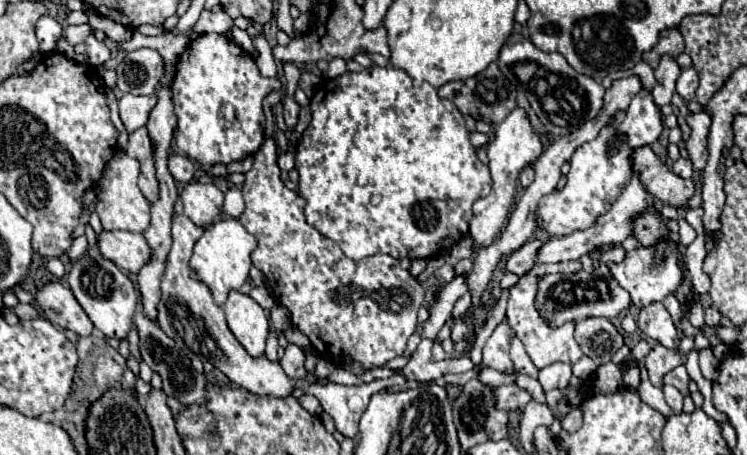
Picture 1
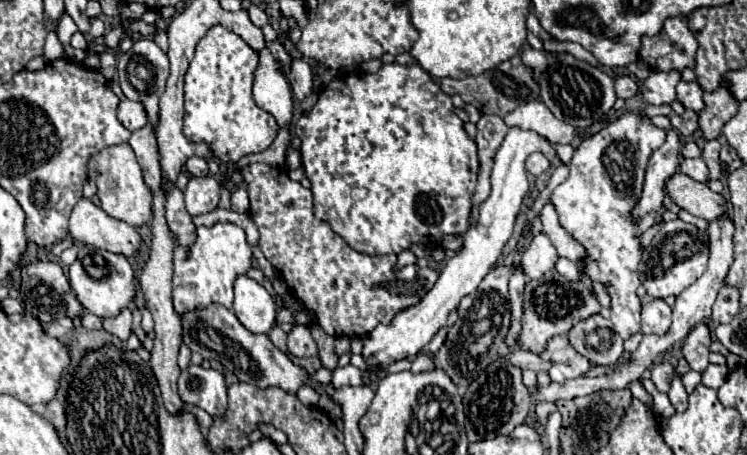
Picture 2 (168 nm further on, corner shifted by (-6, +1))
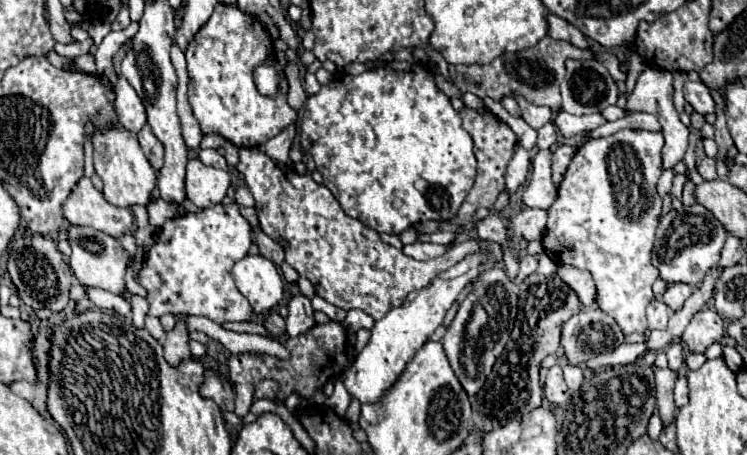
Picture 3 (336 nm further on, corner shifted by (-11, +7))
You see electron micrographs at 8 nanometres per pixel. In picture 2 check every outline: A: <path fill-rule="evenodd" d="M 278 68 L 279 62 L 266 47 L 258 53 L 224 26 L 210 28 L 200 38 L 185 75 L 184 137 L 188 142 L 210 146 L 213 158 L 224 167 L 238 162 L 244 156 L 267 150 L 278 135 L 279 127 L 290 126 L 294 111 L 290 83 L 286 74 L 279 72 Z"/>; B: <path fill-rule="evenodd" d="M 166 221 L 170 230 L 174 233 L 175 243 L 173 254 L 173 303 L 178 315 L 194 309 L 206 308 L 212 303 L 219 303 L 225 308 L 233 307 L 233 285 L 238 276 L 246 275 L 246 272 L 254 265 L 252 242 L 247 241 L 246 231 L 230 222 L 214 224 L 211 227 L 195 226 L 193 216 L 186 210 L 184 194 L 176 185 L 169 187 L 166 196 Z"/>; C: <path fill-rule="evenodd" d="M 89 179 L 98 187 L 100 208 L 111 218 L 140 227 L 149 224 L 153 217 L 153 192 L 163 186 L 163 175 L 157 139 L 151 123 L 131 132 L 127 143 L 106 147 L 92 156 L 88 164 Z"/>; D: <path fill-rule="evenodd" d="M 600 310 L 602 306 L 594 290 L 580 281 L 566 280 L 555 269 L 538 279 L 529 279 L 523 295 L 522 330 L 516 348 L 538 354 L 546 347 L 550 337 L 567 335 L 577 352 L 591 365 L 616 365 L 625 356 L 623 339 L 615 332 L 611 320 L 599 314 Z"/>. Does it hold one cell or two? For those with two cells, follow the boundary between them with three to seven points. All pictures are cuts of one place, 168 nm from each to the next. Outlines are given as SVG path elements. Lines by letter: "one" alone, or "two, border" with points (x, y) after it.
A: two, border (259, 53), (259, 61), (255, 69), (252, 86), (253, 100), (267, 111), (279, 126)
B: two, border (197, 227), (195, 229), (195, 241), (188, 250), (177, 242)
C: two, border (126, 143), (135, 154), (141, 169), (142, 179), (152, 193)
D: two, border (598, 314), (594, 313), (580, 319), (567, 334)

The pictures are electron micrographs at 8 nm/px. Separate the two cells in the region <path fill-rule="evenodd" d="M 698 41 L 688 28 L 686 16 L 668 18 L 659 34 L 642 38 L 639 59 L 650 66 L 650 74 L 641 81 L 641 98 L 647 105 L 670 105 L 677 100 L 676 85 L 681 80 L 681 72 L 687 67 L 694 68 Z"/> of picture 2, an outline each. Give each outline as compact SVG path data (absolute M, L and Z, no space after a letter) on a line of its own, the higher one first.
M686 16L668 18L659 34L642 38L639 59L644 60L651 71L694 68L698 41L688 28Z
M669 70L668 72L650 71L648 78L641 81L639 87L641 98L647 105L670 105L677 100L676 85L681 80L681 72Z

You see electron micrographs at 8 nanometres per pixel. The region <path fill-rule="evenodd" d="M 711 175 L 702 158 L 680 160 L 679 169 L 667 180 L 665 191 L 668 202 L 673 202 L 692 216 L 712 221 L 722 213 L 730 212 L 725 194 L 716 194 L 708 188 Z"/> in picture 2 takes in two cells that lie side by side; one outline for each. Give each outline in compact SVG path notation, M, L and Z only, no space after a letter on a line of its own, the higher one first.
M689 158L680 160L679 171L690 178L694 178L698 182L705 182L710 180L711 175L708 167L702 158Z
M681 171L675 172L665 185L668 202L673 202L692 216L712 221L722 213L730 212L725 194L716 194L705 182L698 182Z

